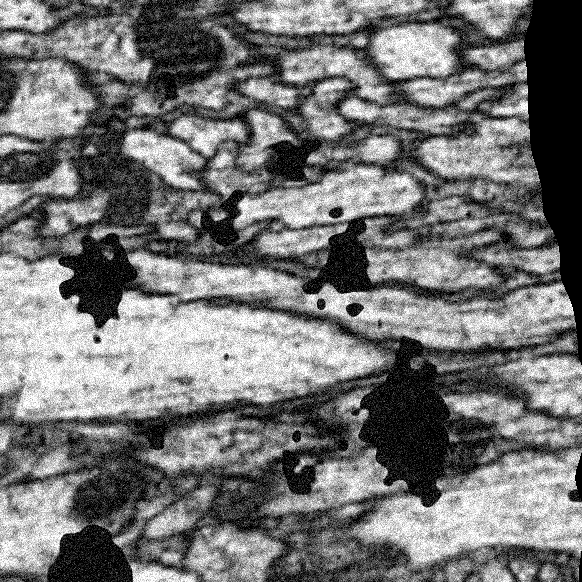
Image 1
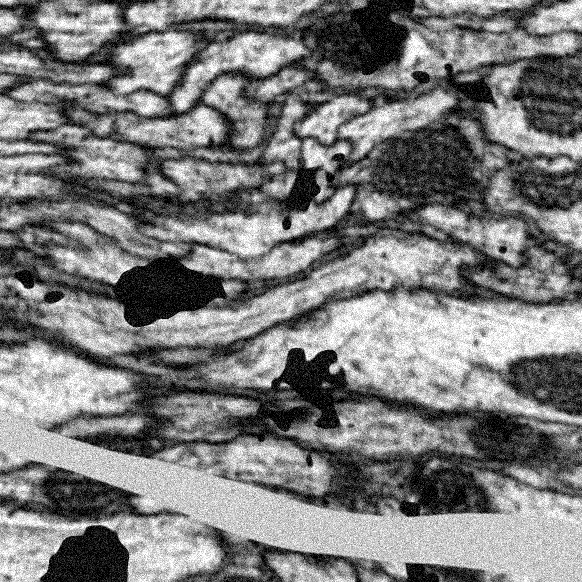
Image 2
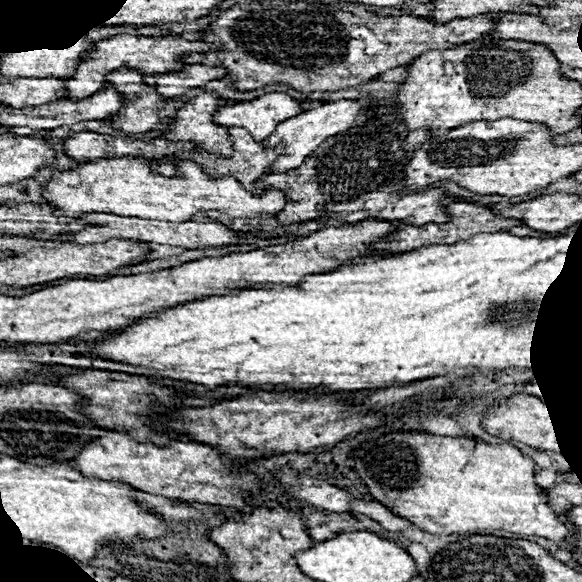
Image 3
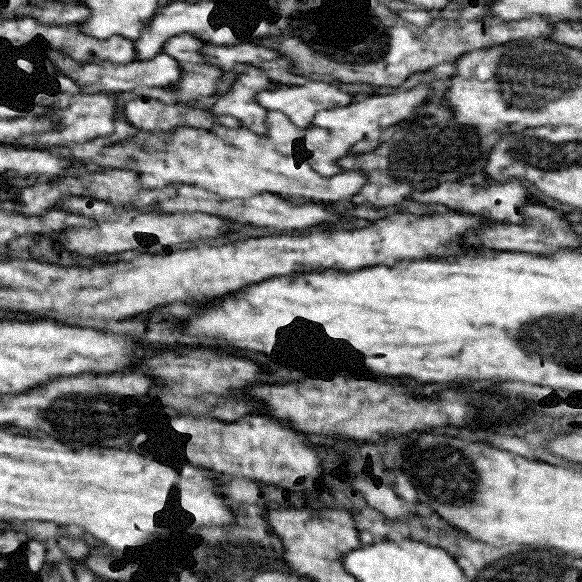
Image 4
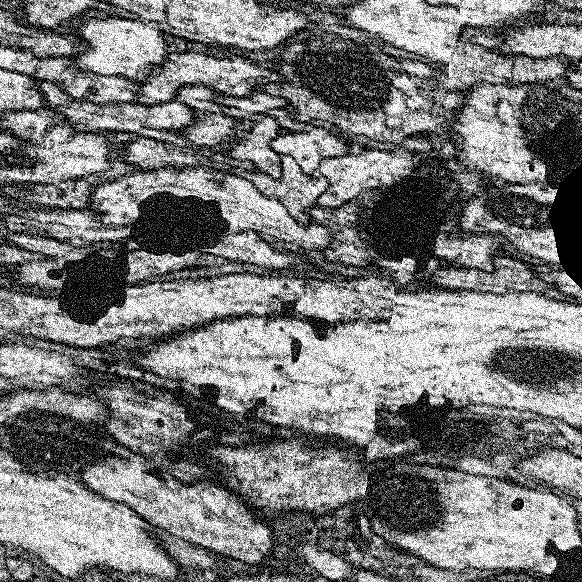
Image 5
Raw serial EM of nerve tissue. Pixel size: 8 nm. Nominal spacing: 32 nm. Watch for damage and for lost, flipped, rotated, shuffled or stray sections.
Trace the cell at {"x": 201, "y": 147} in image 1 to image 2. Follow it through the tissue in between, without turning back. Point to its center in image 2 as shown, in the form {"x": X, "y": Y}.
{"x": 325, "y": 122}

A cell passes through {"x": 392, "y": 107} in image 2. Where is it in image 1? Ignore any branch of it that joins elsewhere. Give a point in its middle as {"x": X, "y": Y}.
{"x": 177, "y": 165}

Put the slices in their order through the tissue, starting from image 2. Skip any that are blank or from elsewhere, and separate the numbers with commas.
2, 4, 5, 3, 1

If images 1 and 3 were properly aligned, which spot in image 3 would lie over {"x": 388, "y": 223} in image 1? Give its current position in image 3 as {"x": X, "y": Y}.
{"x": 77, "y": 219}

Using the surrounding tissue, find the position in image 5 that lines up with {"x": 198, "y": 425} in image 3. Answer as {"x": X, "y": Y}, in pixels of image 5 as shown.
{"x": 221, "y": 467}

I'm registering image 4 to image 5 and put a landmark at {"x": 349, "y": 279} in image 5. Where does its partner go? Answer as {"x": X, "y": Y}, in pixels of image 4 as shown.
{"x": 372, "y": 221}

